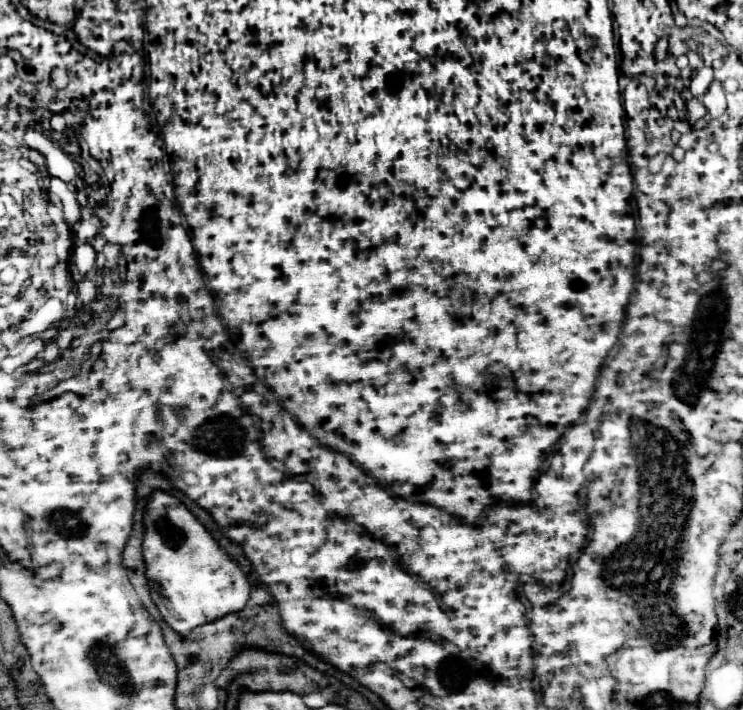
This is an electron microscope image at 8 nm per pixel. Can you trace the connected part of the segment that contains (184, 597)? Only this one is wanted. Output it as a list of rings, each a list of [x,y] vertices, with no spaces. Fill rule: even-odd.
[[[153,490],[143,512],[143,560],[145,560],[145,576],[151,586],[153,602],[161,612],[161,618],[179,634],[187,636],[195,626],[211,622],[213,618],[225,616],[229,612],[237,612],[249,600],[249,582],[243,568],[219,546],[219,542],[211,536],[211,532],[197,520],[195,514],[187,510],[175,496]]]

